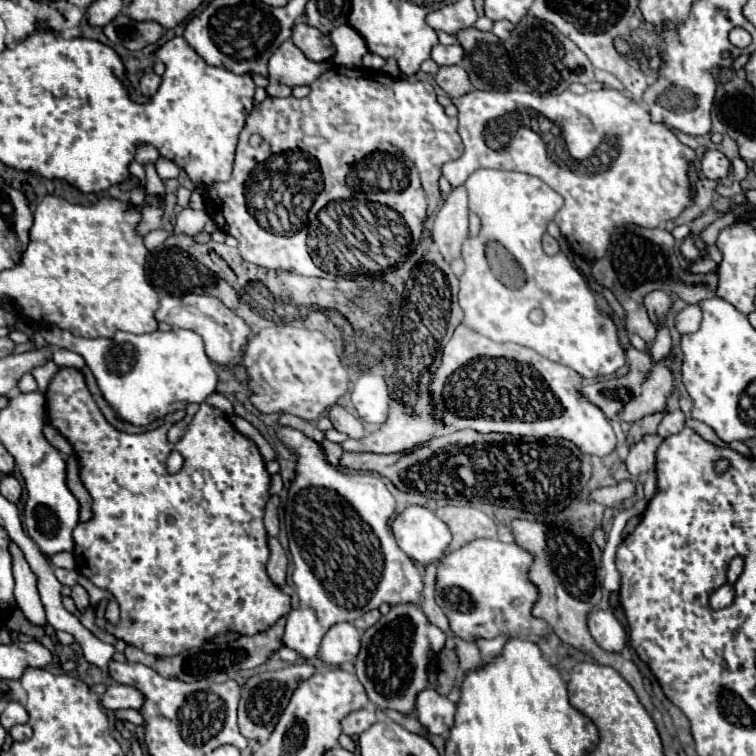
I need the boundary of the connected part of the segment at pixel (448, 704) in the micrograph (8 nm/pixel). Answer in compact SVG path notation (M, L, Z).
M427 687L415 699L415 717L429 733L443 735L453 725L455 703L439 695L433 687Z

